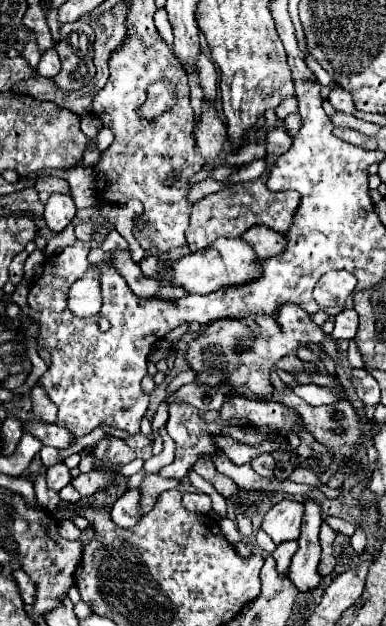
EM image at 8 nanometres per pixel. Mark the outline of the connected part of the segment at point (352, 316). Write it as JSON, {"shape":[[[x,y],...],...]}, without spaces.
{"shape":[[[343,310],[337,318],[335,318],[335,330],[331,332],[331,336],[335,340],[351,340],[357,332],[357,324],[359,324],[359,316],[355,310]]]}

